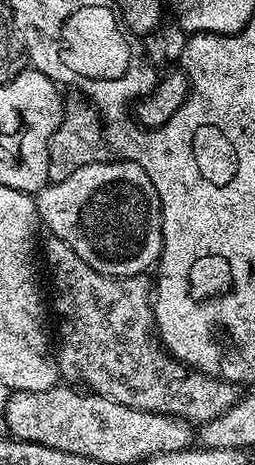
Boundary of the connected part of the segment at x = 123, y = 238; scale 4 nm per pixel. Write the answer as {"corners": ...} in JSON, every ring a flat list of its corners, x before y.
{"corners":[[117,160,113,166,105,165,104,179,101,180,100,186,96,186,88,194,88,199,84,202,84,211,80,214,80,193,84,190,84,182,80,176,72,176,63,183,64,187,49,184,35,195,36,210,40,213,40,221,45,227,52,229,51,237,53,239,68,238,74,226,70,222,76,222,80,218,80,222,84,225,84,234,92,241,92,254,90,253,90,261,92,267,98,272,109,274,115,278,135,278,136,275,145,273,144,269,138,268,140,262,140,254,142,254,142,240,144,240,144,228,142,228,142,196,150,196,150,176,146,176,146,172,138,164]]}

